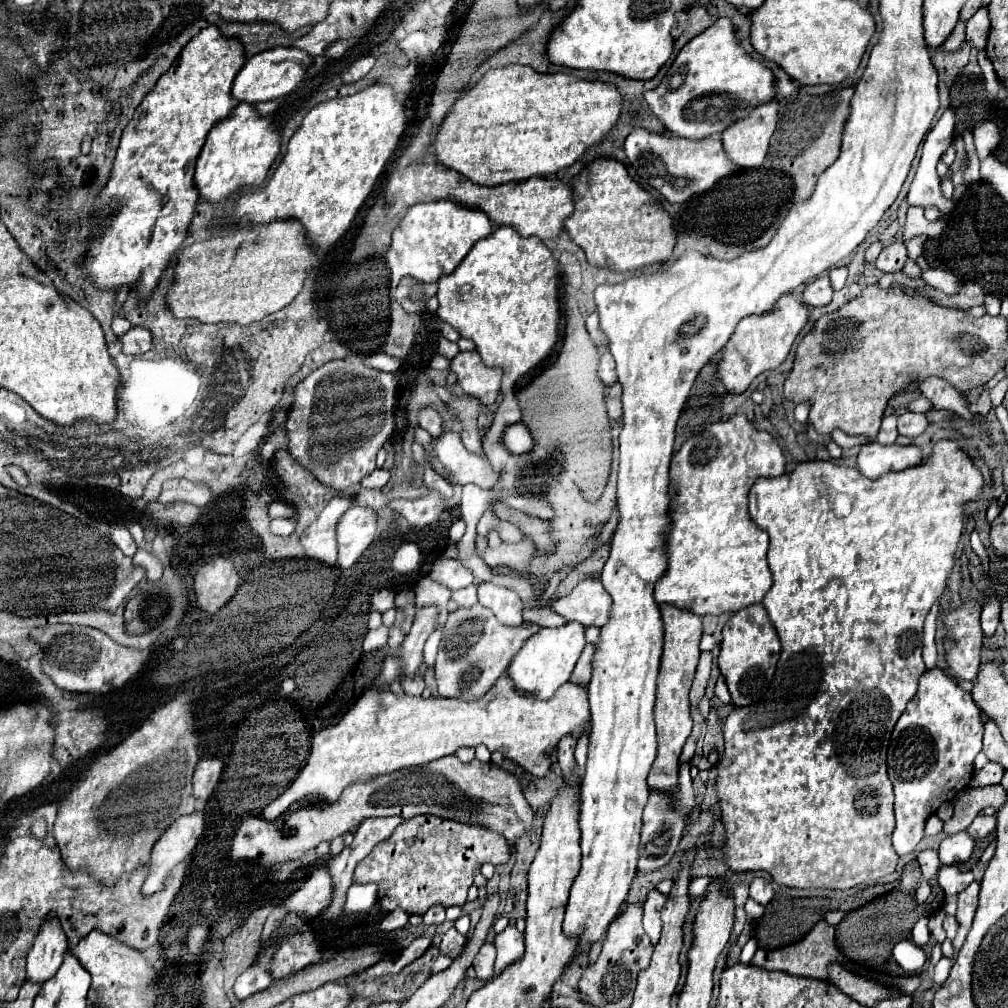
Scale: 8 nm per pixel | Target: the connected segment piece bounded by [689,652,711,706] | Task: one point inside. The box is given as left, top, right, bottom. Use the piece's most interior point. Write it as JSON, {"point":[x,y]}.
{"point":[704,669]}

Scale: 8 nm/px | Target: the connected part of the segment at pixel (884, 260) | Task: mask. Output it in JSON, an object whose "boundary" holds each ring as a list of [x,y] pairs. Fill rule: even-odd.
{"boundary":[[[893,243],[883,248],[877,260],[875,267],[883,273],[895,273],[903,269],[908,252],[904,243]]]}

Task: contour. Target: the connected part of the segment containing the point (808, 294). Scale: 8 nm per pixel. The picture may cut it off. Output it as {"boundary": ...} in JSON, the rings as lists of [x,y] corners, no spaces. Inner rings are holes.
{"boundary":[[[821,276],[813,282],[807,284],[805,292],[803,292],[803,304],[809,308],[817,308],[817,306],[825,306],[831,302],[831,286],[829,286],[829,278]]]}

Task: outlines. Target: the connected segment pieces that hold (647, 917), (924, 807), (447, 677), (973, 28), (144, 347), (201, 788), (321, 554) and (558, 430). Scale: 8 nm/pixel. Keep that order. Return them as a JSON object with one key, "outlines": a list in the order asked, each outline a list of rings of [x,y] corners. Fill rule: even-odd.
{"outlines":[[[[649,890],[647,900],[643,902],[643,928],[649,934],[651,942],[657,944],[661,934],[661,908],[665,904],[667,896],[663,896],[657,890]]],[[[939,668],[925,670],[925,674],[919,680],[917,694],[907,704],[905,712],[901,714],[891,734],[891,744],[887,754],[889,778],[895,788],[895,818],[897,818],[897,826],[893,832],[893,846],[899,852],[899,856],[913,852],[923,838],[927,818],[935,814],[935,810],[943,802],[953,802],[959,796],[959,792],[963,792],[969,786],[973,774],[973,760],[983,748],[983,726],[985,726],[985,716],[981,708],[973,702],[973,696],[969,692],[965,692],[943,670]]],[[[481,604],[471,608],[457,608],[449,612],[447,622],[443,626],[443,638],[439,646],[439,654],[435,660],[435,676],[437,676],[437,690],[441,696],[461,696],[465,700],[473,700],[483,696],[493,682],[507,670],[513,652],[517,652],[519,644],[525,642],[533,632],[537,632],[537,624],[519,624],[507,626],[499,622],[491,610]]],[[[979,8],[975,12],[975,16],[967,22],[965,42],[973,44],[977,50],[981,50],[987,44],[987,34],[989,34],[989,10]]],[[[131,328],[125,336],[119,336],[123,348],[121,352],[123,354],[131,354],[131,356],[137,356],[137,354],[145,354],[151,350],[151,340],[153,340],[153,334],[147,330],[147,328]]],[[[203,758],[193,774],[193,796],[209,800],[217,782],[221,780],[224,762],[219,758]]],[[[335,496],[325,506],[325,510],[317,516],[317,520],[303,532],[301,546],[305,548],[309,558],[317,558],[319,562],[325,562],[329,566],[337,564],[337,536],[335,528],[341,520],[341,516],[353,506],[351,498],[347,496]]],[[[569,294],[565,296],[565,320],[567,332],[557,362],[537,376],[525,390],[521,390],[517,400],[523,416],[535,416],[533,424],[529,426],[537,444],[543,448],[561,448],[561,452],[565,452],[565,476],[571,480],[579,476],[579,490],[592,502],[605,492],[611,472],[611,418],[607,416],[605,408],[605,384],[597,374],[601,356],[587,334],[585,318],[579,312],[577,302]],[[583,456],[587,462],[577,462],[583,460]]]]}

